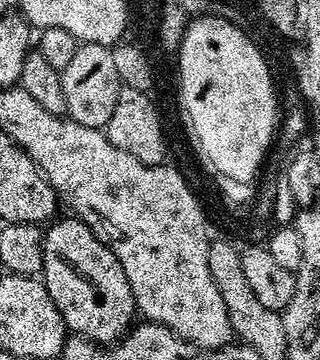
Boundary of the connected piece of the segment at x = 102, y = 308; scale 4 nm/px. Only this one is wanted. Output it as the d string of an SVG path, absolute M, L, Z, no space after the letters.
M74 216L60 217L46 227L43 236L43 286L53 296L53 304L57 304L57 312L65 320L68 331L72 335L86 338L88 342L100 344L115 344L123 338L133 325L136 317L135 297L129 288L129 279L125 276L125 268L121 268L121 260L113 256L113 252L95 233Z

